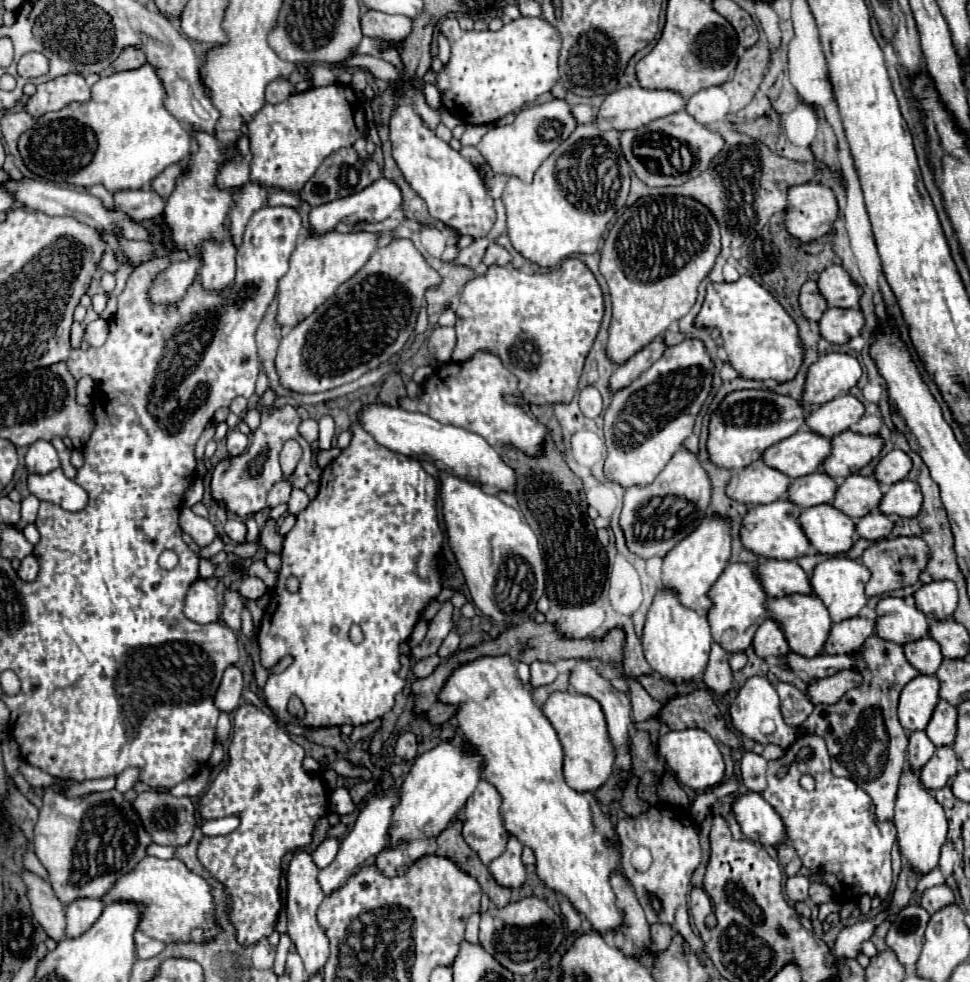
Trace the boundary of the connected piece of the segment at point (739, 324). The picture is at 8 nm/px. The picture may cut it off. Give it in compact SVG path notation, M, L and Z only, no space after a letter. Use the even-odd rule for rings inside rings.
M740 276L736 282L710 282L694 326L720 330L722 346L728 354L728 364L742 378L774 378L778 382L786 382L796 376L802 364L802 348L794 320L766 288L762 288L750 276Z

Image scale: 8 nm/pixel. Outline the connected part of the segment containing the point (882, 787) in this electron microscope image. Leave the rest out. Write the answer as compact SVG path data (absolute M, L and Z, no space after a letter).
M878 636L866 638L856 652L856 670L862 674L862 684L848 690L836 704L816 704L804 732L822 736L832 756L832 774L854 780L874 800L876 818L892 820L908 746L908 734L896 716L898 696L918 670L904 658L902 646Z

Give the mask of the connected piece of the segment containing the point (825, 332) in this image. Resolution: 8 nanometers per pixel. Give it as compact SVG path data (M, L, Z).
M828 308L818 322L820 334L830 344L846 344L858 336L864 326L864 316L858 308Z

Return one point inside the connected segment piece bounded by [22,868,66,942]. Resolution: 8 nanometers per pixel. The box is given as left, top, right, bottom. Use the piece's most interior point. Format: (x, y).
(45, 907)

